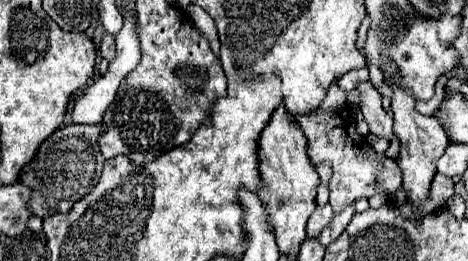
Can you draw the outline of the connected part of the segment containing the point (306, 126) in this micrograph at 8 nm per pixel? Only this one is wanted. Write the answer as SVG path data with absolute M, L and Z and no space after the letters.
M333 80L323 104L309 114L297 116L297 122L309 140L307 152L311 162L315 166L329 162L333 168L333 176L329 180L329 204L335 214L343 212L359 196L367 196L367 198L375 194L395 196L401 190L401 170L397 168L397 163L386 158L385 154L377 154L367 144L367 140L357 134L351 112L337 110L337 108L347 108L347 94L345 90L339 88L339 80Z

